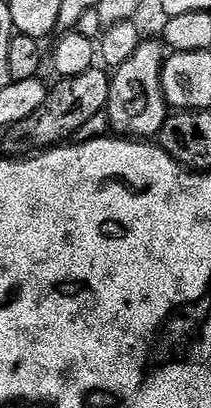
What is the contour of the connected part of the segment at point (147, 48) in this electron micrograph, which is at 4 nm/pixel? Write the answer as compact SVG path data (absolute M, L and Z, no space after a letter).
M144 39L129 62L114 69L111 76L109 102L105 120L111 123L110 131L123 138L155 138L165 126L169 109L161 86L161 70L165 59L164 45L158 39Z

